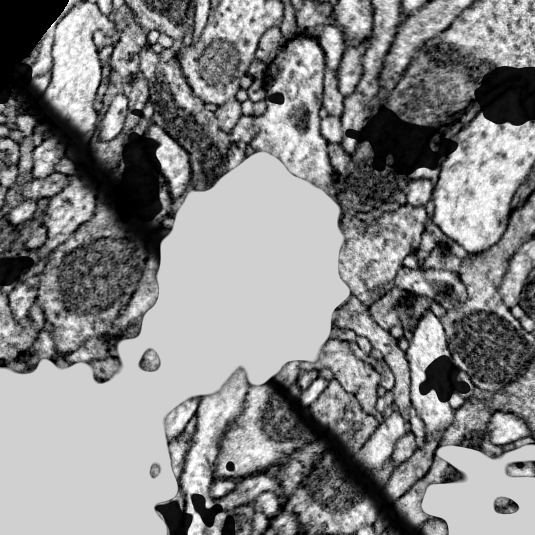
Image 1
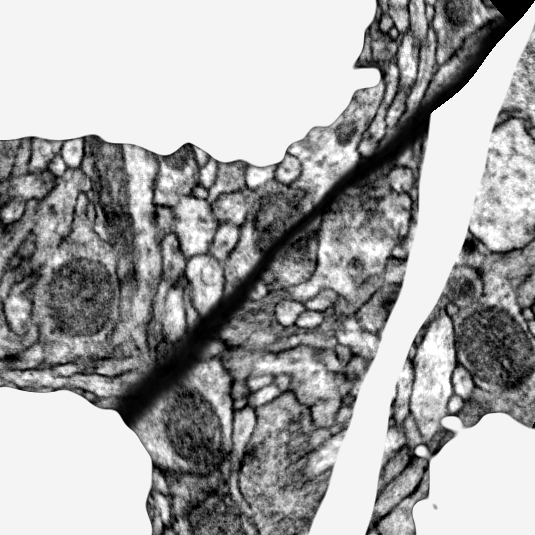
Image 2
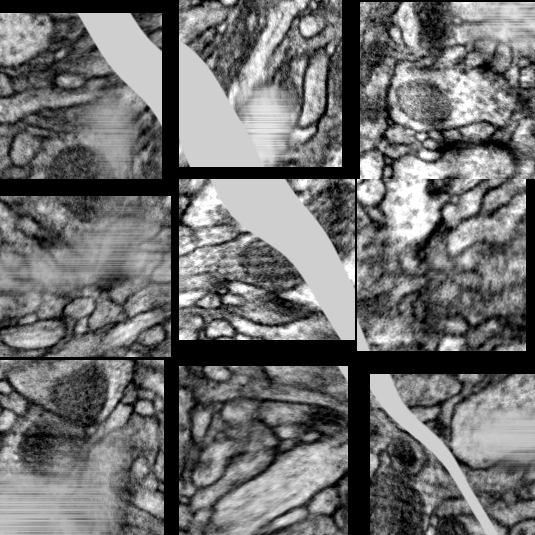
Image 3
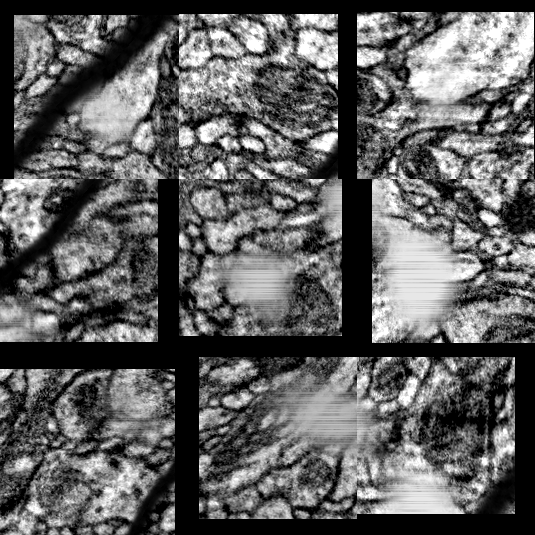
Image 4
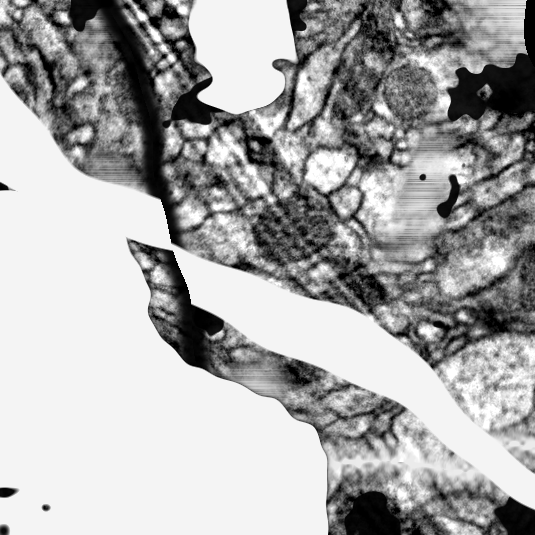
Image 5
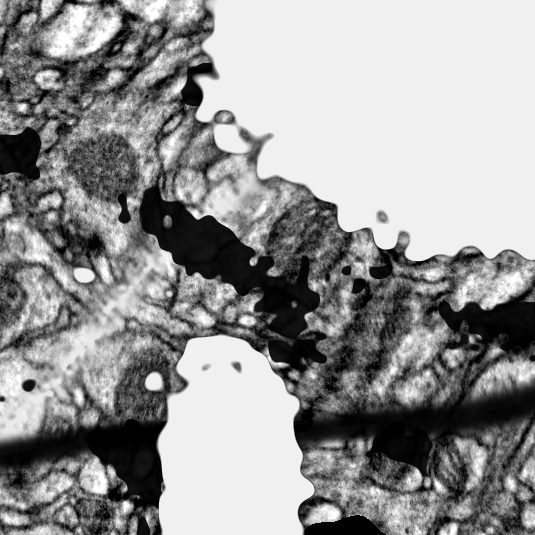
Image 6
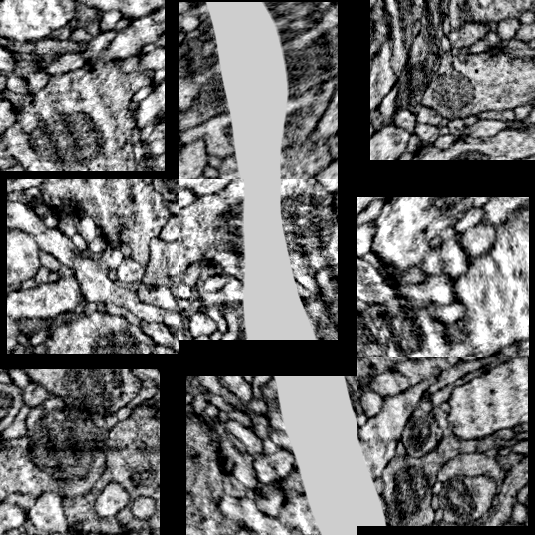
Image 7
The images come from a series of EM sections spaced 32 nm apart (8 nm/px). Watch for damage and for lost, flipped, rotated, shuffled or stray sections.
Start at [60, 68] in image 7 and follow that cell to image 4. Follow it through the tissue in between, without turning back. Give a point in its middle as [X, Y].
[279, 203]

